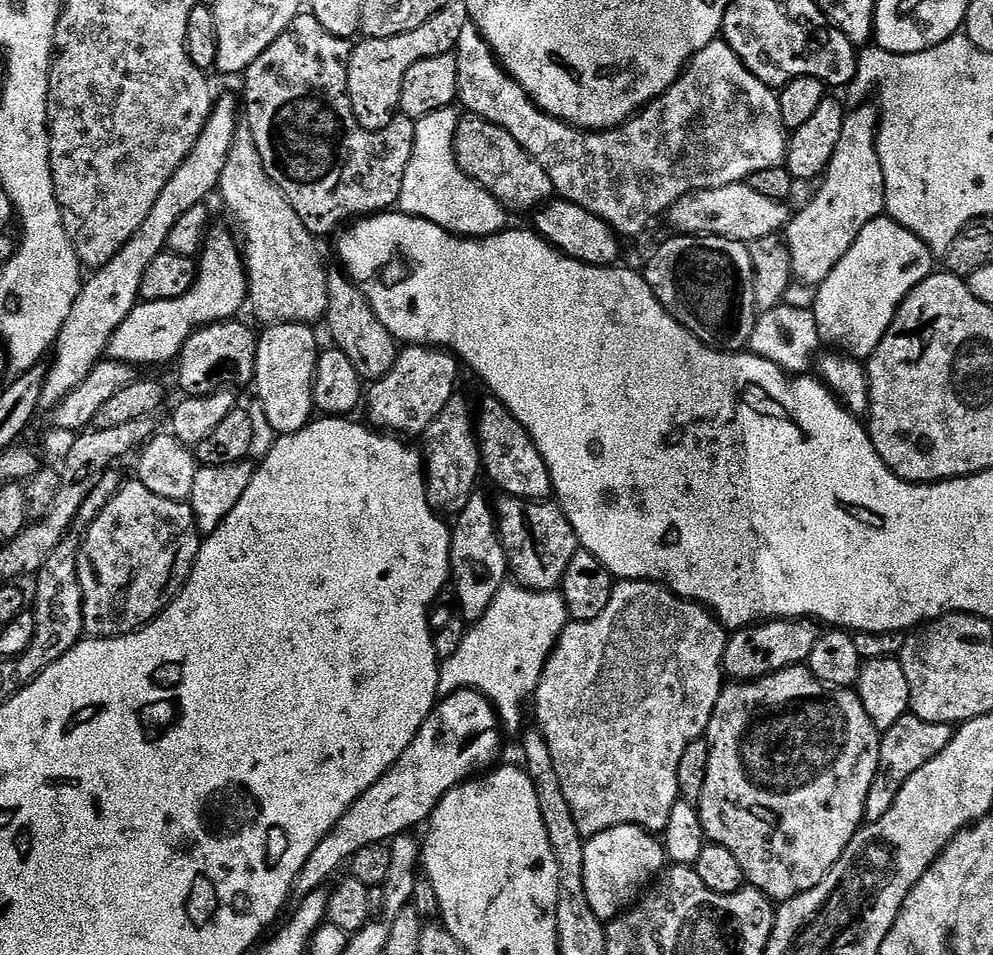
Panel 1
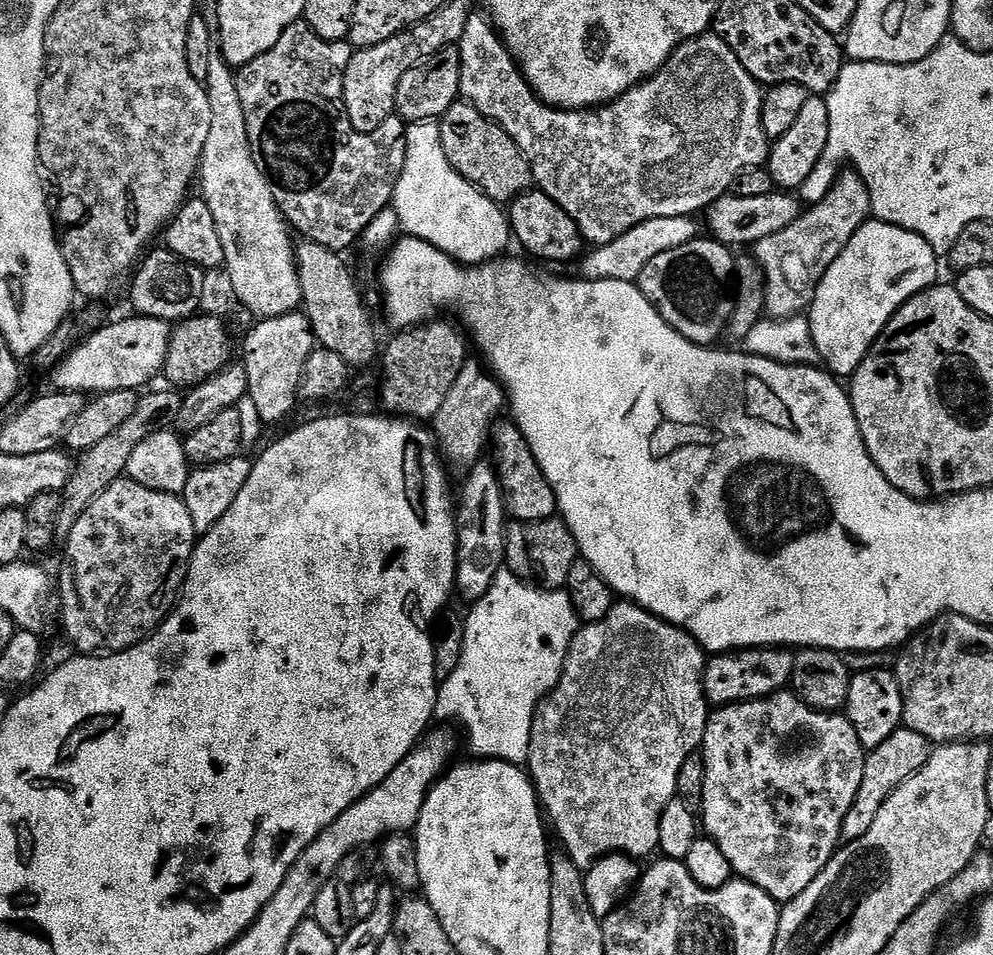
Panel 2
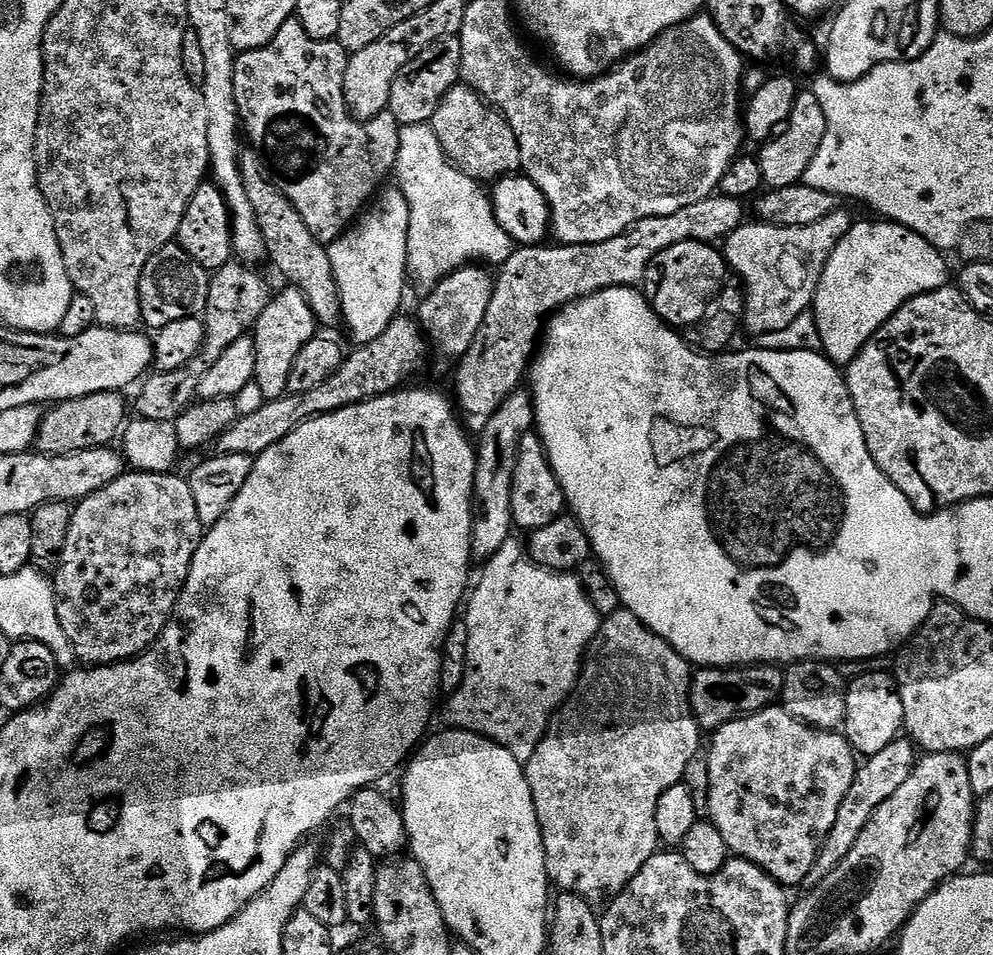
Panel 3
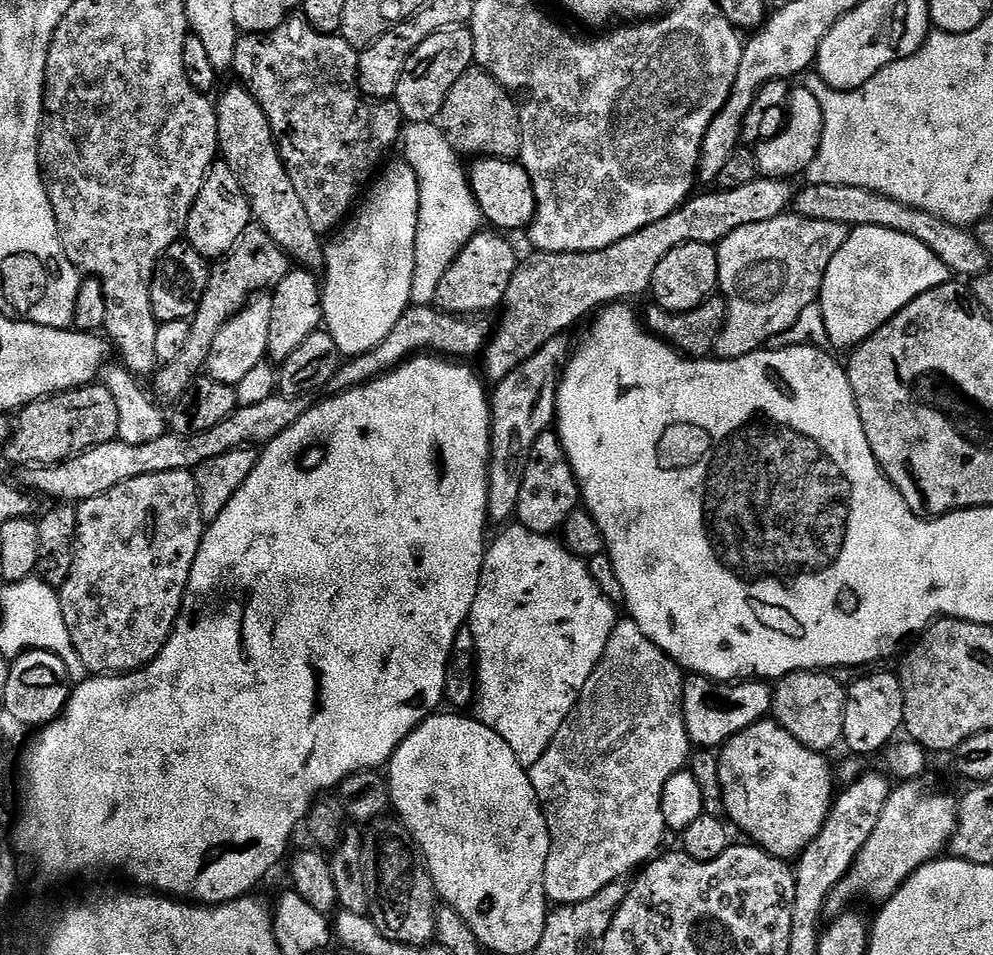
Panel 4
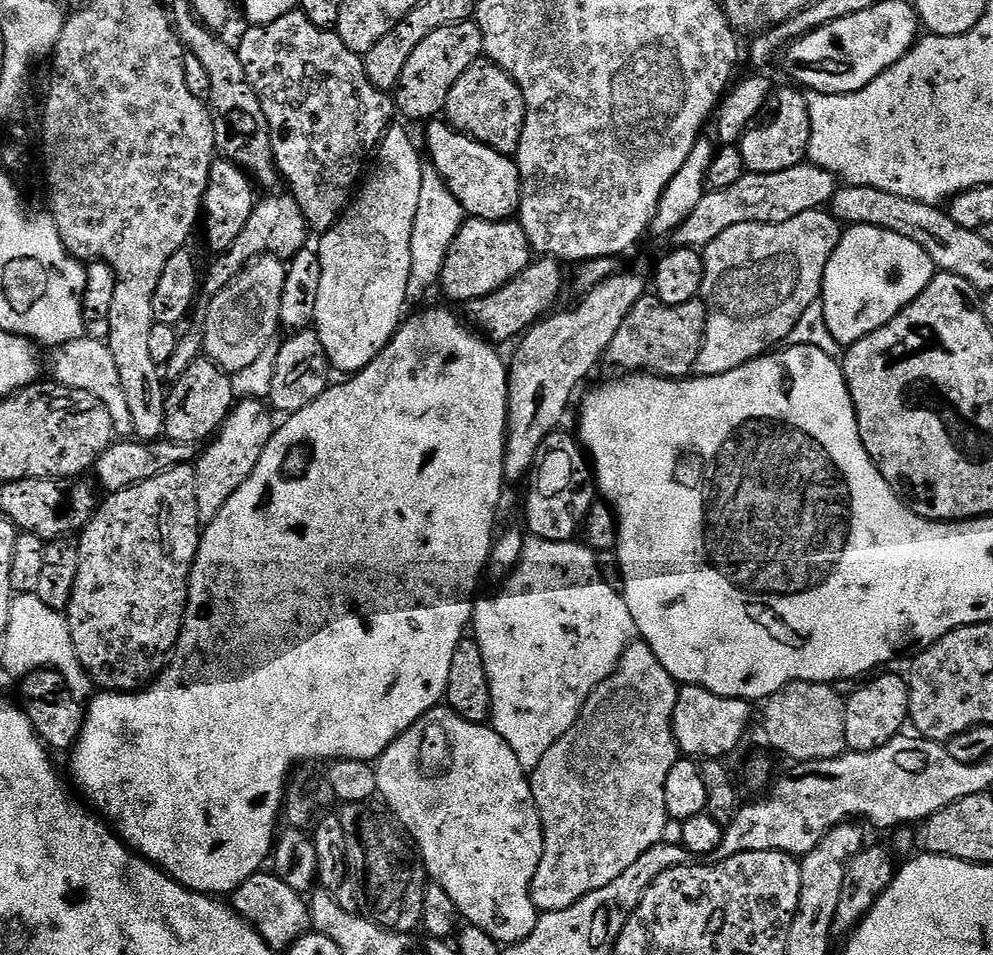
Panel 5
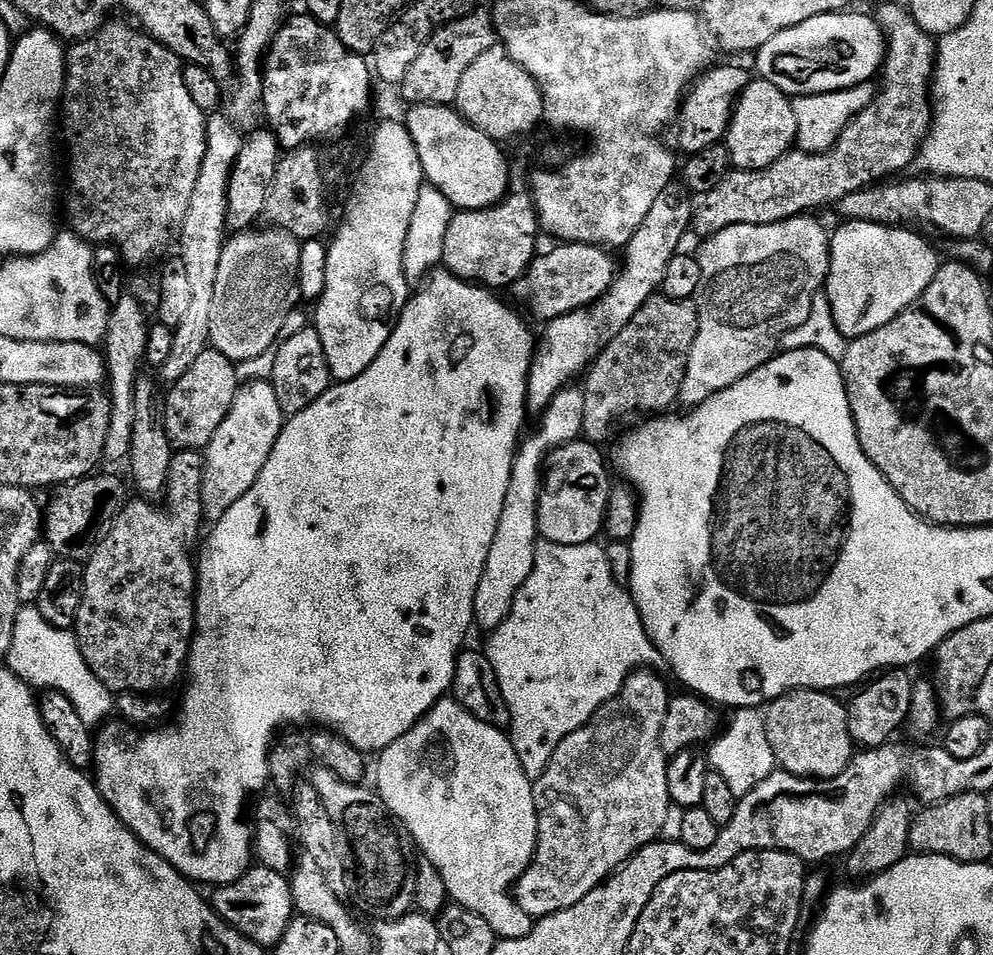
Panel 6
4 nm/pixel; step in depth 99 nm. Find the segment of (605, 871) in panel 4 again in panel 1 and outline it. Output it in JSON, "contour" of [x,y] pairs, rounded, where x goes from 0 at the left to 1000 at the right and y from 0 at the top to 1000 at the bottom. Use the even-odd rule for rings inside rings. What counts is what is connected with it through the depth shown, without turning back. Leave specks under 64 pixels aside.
{"contour":[[[621,608],[602,647],[573,652],[561,668],[559,679],[553,685],[538,726],[540,758],[545,766],[543,770],[549,782],[552,783],[556,806],[564,820],[564,830],[568,834],[577,864],[588,877],[601,875],[610,869],[628,866],[631,863],[647,867],[654,873],[668,872],[671,861],[675,857],[675,848],[683,840],[681,806],[684,796],[693,781],[704,776],[712,768],[719,739],[722,738],[722,733],[729,721],[727,690],[732,674],[730,661],[725,658],[715,660],[716,648],[707,647],[711,643],[708,636],[686,628],[670,630],[669,627],[656,624],[653,620],[645,622],[645,616],[647,614],[644,608]]]}

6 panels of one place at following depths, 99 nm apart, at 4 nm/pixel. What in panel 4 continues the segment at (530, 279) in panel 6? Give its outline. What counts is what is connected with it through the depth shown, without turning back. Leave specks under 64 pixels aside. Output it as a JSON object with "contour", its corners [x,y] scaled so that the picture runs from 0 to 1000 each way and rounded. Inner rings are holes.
{"contour":[[[412,320],[407,332],[373,366],[364,373],[347,376],[338,391],[329,399],[331,412],[350,410],[353,406],[363,406],[375,398],[396,390],[398,385],[415,376],[420,371],[442,371],[447,375],[467,375],[463,373],[482,374],[490,363],[497,349],[496,336],[490,335],[490,330],[479,329],[472,333],[467,329],[452,329],[438,320]]]}

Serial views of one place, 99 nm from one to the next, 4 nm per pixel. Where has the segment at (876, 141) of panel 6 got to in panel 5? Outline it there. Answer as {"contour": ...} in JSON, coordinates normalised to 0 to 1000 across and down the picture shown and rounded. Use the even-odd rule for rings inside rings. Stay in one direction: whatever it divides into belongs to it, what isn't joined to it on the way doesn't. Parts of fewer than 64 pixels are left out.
{"contour":[[[817,170],[800,174],[779,182],[758,180],[731,198],[712,200],[699,222],[679,244],[679,251],[686,260],[708,262],[723,245],[744,234],[779,235],[793,232],[809,221],[829,219],[837,210],[844,196],[843,185],[822,175]]]}

